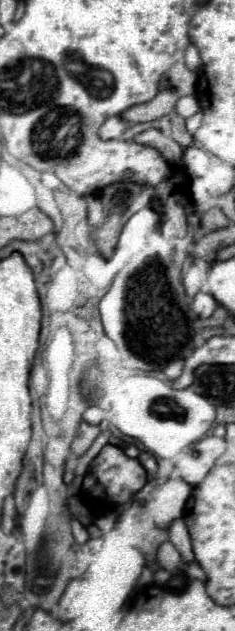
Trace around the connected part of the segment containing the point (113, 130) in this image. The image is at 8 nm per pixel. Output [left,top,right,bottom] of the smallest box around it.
[98,116,130,140]

